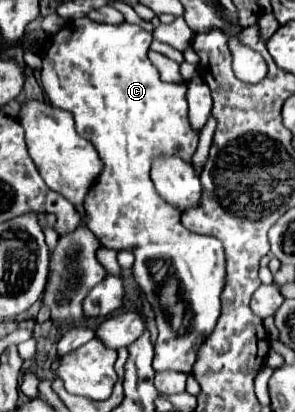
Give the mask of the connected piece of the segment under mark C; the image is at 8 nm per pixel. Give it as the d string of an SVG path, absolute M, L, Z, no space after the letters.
M87 16L77 18L67 22L55 36L49 36L41 48L41 82L51 104L73 112L77 132L95 146L103 162L103 170L83 202L87 210L87 228L103 246L113 250L131 250L135 254L133 276L151 302L159 328L153 370L189 372L195 364L199 346L205 342L219 318L219 296L225 284L225 254L217 238L187 230L181 224L181 214L177 214L177 210L173 210L173 206L157 194L149 178L153 158L167 154L191 162L199 140L199 134L191 128L187 116L187 82L173 84L159 80L155 66L147 58L151 40L151 34L135 24L125 22L121 26L113 26L97 24Z

